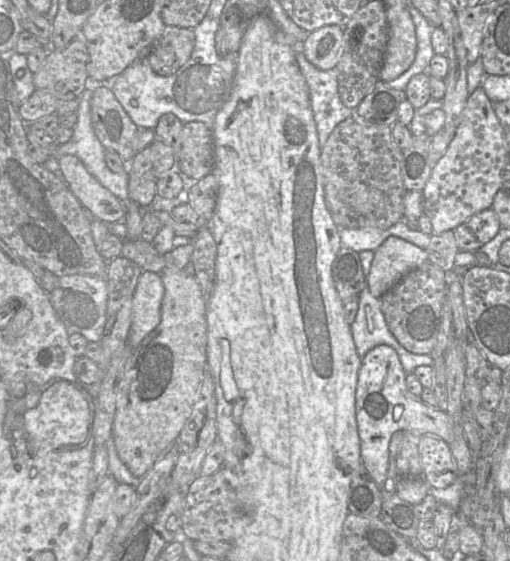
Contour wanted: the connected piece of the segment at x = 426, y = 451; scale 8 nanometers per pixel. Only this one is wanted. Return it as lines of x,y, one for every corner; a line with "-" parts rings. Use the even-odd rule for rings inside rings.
424,435
419,441
422,478
430,486
443,489
458,477
449,444
437,436

